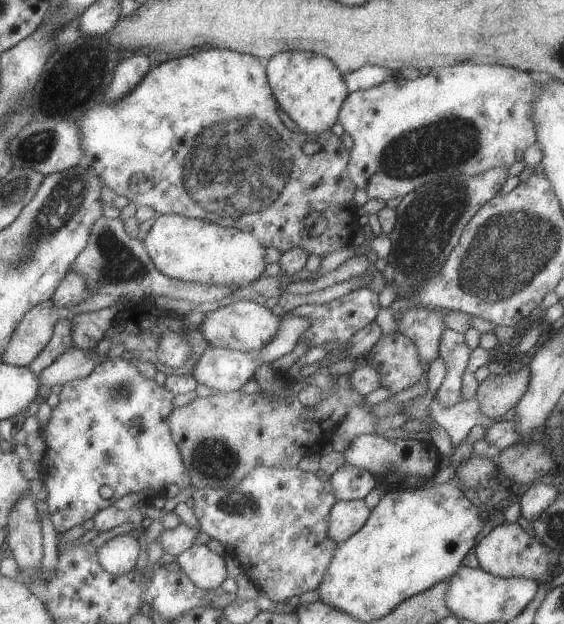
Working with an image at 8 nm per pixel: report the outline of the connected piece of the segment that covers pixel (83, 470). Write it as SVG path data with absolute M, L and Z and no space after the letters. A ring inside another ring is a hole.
M119 356L103 361L89 376L64 384L59 404L53 408L46 425L38 431L47 448L47 456L43 460L43 484L48 492L45 500L58 535L85 524L89 518L93 519L98 512L129 494L154 491L165 494L169 484L176 484L181 489L193 485L171 430L173 398L175 393L165 384L159 386L154 379L145 378L133 361ZM137 418L140 418L140 425L135 424Z

